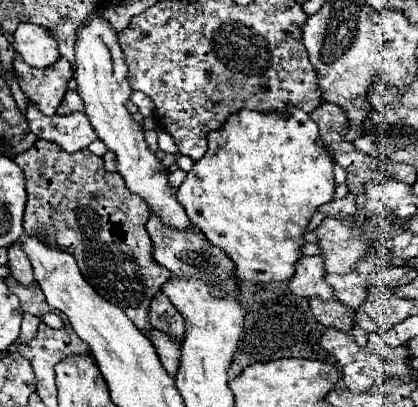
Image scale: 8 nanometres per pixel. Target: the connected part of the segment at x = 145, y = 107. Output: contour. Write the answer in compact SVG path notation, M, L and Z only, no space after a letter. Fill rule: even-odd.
M133 92L133 94L131 94L131 102L139 108L139 112L141 112L143 116L153 116L155 106L153 106L153 100L151 100L147 94L143 94L143 92Z

